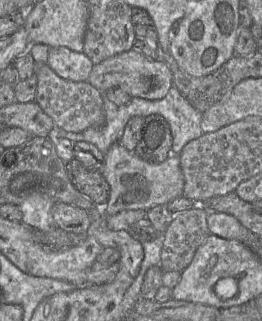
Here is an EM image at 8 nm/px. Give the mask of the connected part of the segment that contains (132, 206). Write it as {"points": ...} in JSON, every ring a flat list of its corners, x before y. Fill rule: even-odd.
{"points":[[116,142,104,154,101,173,110,187,109,198,101,208,105,216,123,210,148,210,157,205,166,205,183,195,184,176,179,155,170,155,164,162,154,164,141,159]]}

